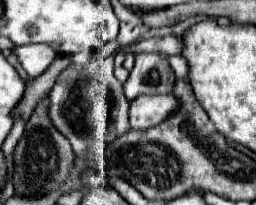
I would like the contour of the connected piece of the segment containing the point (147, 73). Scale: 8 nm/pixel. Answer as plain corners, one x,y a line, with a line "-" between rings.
135,54
135,68
129,74
129,80
123,84
127,100
133,100
141,94
171,92
175,84
175,74
161,54

